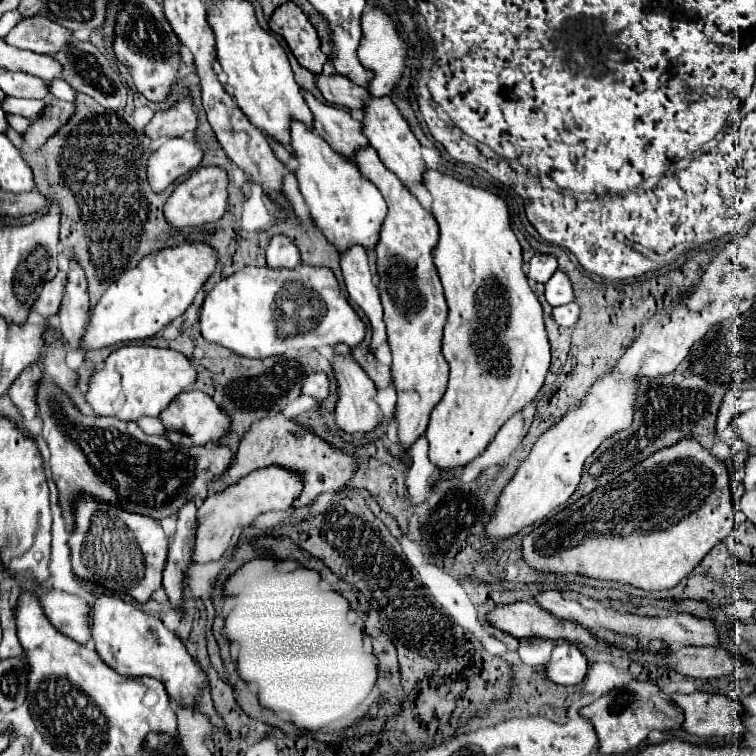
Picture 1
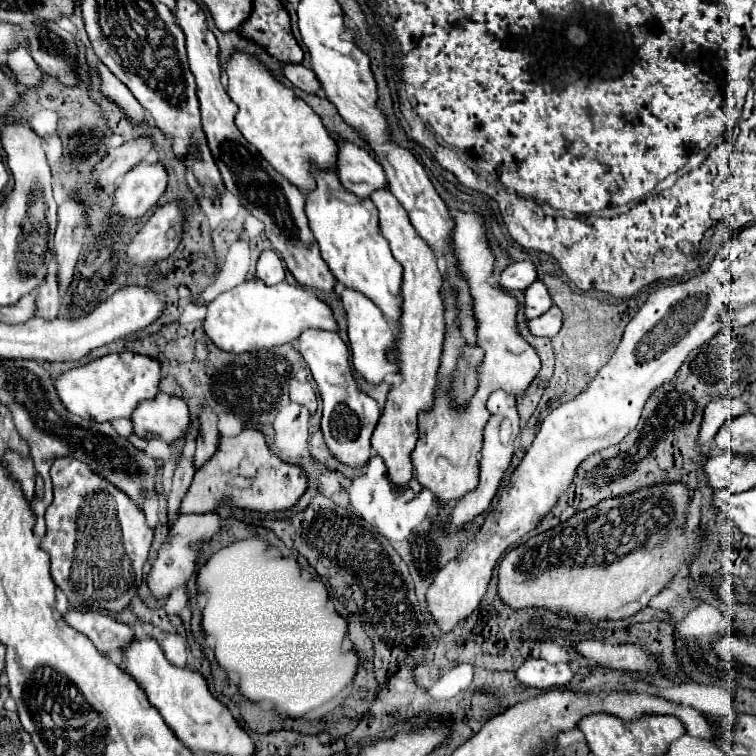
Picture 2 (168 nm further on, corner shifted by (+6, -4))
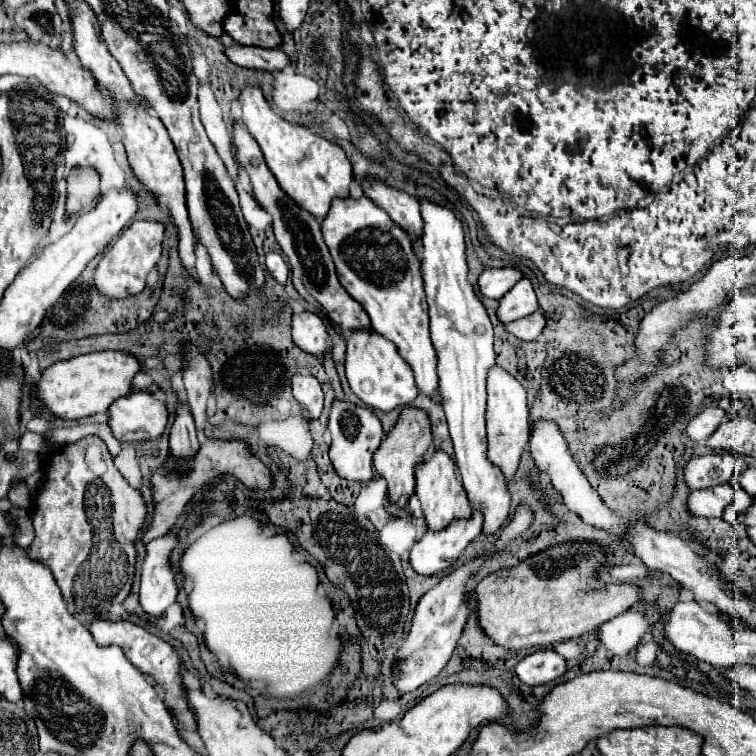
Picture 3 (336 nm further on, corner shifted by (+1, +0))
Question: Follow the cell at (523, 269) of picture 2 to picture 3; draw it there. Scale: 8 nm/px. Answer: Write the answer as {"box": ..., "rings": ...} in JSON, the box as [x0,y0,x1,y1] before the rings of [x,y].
{"box":[479,268,523,298],"rings":[[[485,268],[479,276],[479,292],[487,298],[501,298],[521,278],[523,272],[519,268]]]}

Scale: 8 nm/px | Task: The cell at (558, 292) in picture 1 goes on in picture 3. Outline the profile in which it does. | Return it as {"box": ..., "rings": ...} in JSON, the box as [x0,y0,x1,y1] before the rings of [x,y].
{"box":[497,278,539,324],"rings":[[[523,278],[521,282],[517,282],[517,286],[513,286],[513,290],[509,290],[509,294],[505,294],[501,298],[497,316],[503,324],[509,324],[509,322],[525,318],[537,310],[539,310],[539,302],[537,302],[533,284],[529,278]]]}

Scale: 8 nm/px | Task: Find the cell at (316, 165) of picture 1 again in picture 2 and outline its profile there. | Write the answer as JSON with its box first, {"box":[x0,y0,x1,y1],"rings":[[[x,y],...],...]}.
{"box":[306,172,402,330],"rings":[[[318,172],[316,184],[316,190],[306,196],[306,216],[310,220],[312,234],[320,244],[324,262],[338,282],[370,298],[398,330],[402,314],[402,266],[394,260],[388,240],[380,234],[376,206],[372,200],[360,200],[352,192],[344,190],[338,176],[332,172]]]}

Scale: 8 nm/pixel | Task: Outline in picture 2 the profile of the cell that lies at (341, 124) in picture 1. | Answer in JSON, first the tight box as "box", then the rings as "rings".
{"box":[338,140,388,198],"rings":[[[344,140],[338,146],[338,178],[348,192],[358,198],[370,198],[376,190],[388,190],[382,166],[366,150]]]}

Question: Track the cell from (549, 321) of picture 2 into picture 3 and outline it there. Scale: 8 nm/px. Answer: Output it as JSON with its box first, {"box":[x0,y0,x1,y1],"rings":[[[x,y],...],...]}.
{"box":[505,310,547,342],"rings":[[[537,310],[537,312],[529,314],[529,316],[521,318],[521,320],[515,320],[511,324],[507,324],[505,328],[511,334],[515,334],[517,338],[527,340],[527,342],[533,342],[533,340],[537,340],[541,336],[541,330],[545,326],[547,326],[547,318],[545,318],[545,314],[541,310]]]}

